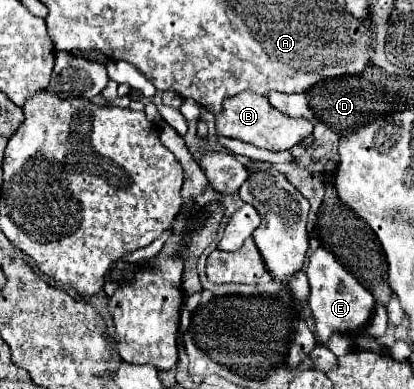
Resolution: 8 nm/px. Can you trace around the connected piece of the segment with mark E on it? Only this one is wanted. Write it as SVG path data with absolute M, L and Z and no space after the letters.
M319 247L309 257L309 265L307 265L305 273L307 273L309 285L311 285L309 307L311 307L317 337L321 343L325 343L333 333L361 331L369 323L369 319L373 315L373 307L375 307L373 295L363 285L359 285L359 281L349 271L345 271L327 249Z

